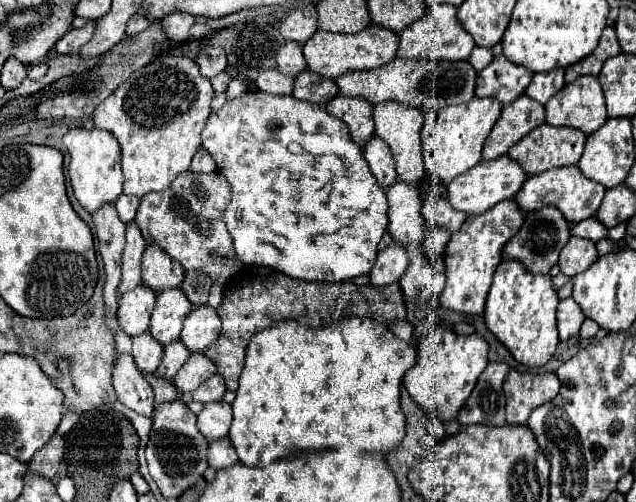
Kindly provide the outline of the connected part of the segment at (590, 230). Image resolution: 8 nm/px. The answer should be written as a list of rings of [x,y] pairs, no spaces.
[[[589,217],[589,219],[583,219],[583,221],[575,223],[571,233],[577,235],[577,237],[599,241],[599,239],[603,239],[607,235],[607,227],[597,217]]]

